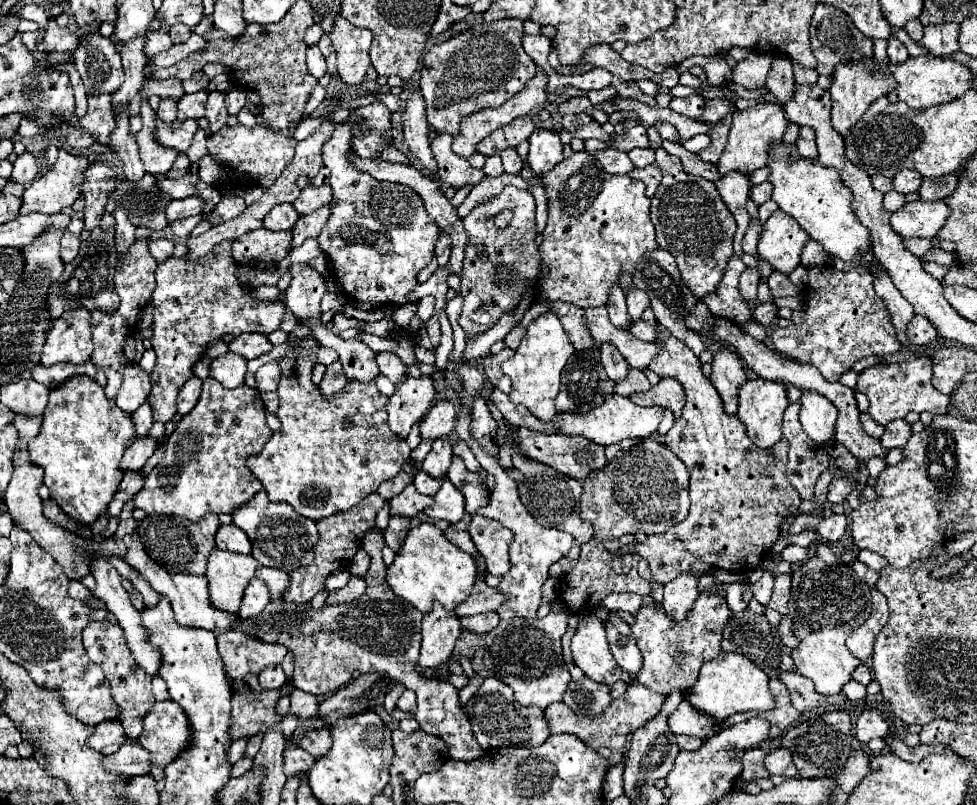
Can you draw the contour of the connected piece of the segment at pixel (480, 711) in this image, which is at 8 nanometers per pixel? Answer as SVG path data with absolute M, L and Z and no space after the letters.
M488 676L484 684L474 692L474 696L466 704L466 714L470 718L472 730L476 740L484 746L484 750L490 748L502 748L502 746L526 746L532 748L536 744L542 744L550 732L544 720L544 714L540 708L524 708L516 704L512 698L512 690L504 686L500 680Z

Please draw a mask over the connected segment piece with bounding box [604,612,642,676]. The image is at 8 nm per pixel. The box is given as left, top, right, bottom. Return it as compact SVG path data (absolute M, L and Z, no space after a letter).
M610 612L610 618L604 622L604 626L606 626L606 636L608 636L610 650L614 654L614 660L622 670L630 672L630 676L636 676L642 664L642 656L630 626L616 612Z

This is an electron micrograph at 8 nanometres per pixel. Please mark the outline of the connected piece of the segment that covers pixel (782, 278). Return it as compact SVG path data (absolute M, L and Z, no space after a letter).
M774 270L768 276L768 288L770 288L772 298L784 298L784 296L798 296L800 294L800 288L790 282L788 274L778 272L778 270Z

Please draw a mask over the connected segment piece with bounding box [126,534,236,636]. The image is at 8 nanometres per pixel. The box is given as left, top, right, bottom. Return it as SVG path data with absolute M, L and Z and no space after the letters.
M138 534L132 536L132 546L128 548L128 554L126 554L126 562L136 568L148 582L150 586L166 596L172 604L172 610L176 614L176 622L182 624L182 626L192 626L192 628L204 628L204 630L210 630L214 632L216 636L218 634L224 634L228 630L232 630L234 622L236 622L236 614L230 614L230 612L222 612L218 608L212 606L210 602L210 592L208 592L208 580L204 576L192 576L192 574L168 574L164 568L160 568L156 562L152 562L148 558L148 554L144 552L144 546L140 544L140 538Z

